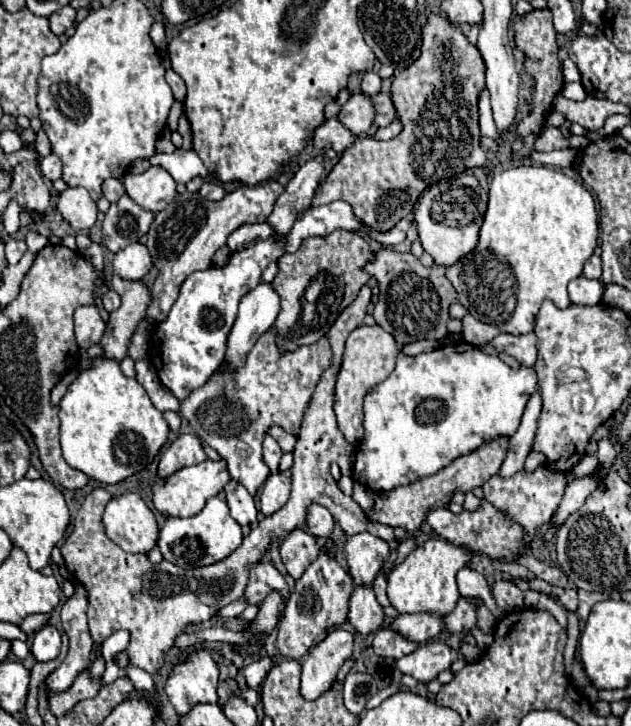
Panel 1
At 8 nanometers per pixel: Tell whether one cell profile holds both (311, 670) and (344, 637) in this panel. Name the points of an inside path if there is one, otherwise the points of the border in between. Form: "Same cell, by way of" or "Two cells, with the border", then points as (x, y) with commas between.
Same cell, by way of (309, 665)

